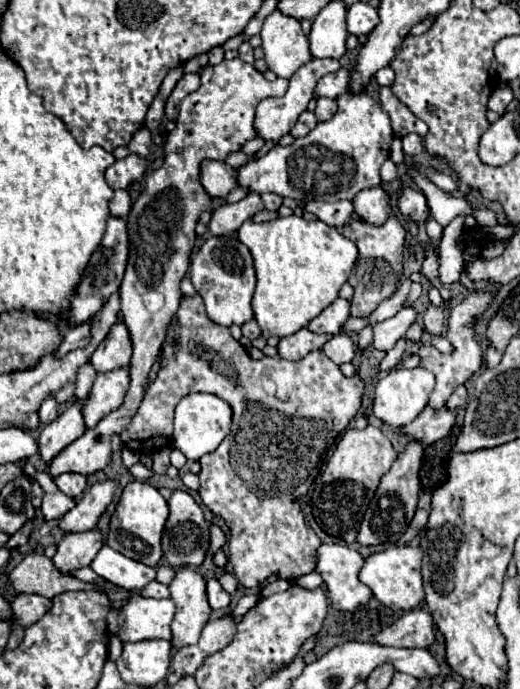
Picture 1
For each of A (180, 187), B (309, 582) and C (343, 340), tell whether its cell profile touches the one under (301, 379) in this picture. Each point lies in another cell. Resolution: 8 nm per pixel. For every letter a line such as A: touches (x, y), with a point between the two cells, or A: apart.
A: touches (167, 326)
B: touches (302, 575)
C: touches (329, 358)

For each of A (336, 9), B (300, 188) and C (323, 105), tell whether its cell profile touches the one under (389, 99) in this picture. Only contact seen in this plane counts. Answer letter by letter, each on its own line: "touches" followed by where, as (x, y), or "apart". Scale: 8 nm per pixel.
A: apart
B: touches (388, 116)
C: apart

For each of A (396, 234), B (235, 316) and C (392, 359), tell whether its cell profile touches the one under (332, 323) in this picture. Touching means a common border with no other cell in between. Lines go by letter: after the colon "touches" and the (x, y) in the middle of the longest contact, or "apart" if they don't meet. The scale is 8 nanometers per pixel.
A: touches (350, 307)
B: apart
C: apart

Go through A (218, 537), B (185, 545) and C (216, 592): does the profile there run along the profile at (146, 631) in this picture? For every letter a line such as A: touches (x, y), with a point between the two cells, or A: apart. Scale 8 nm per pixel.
A: apart
B: apart
C: apart

